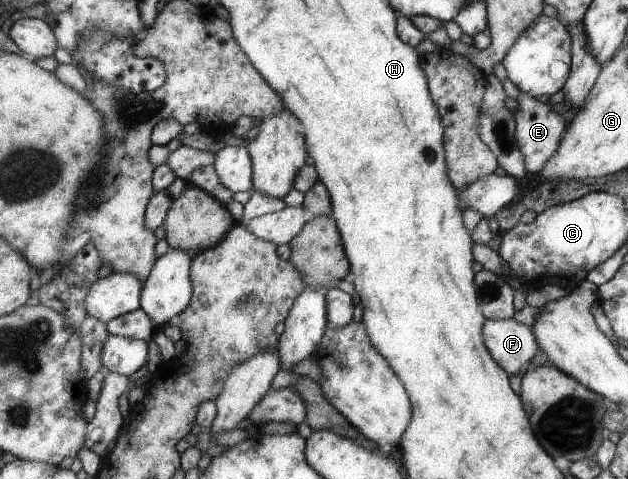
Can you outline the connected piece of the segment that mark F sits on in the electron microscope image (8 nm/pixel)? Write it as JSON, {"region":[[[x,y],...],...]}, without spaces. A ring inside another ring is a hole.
{"region":[[[513,318],[486,320],[481,329],[489,354],[510,375],[521,376],[540,349],[530,327]]]}

